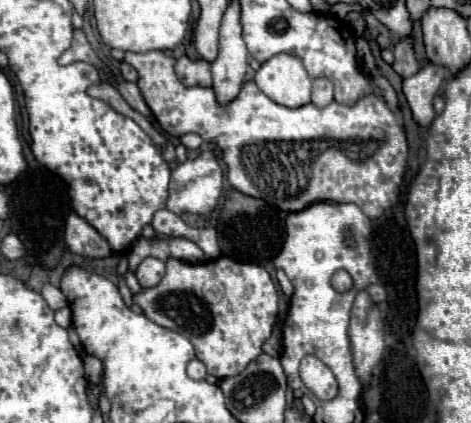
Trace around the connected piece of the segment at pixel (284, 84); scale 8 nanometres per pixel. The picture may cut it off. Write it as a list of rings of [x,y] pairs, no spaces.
[[[278,54],[264,62],[254,78],[256,86],[276,104],[300,108],[310,102],[312,80],[302,62],[290,54]]]

